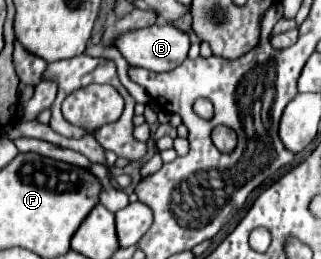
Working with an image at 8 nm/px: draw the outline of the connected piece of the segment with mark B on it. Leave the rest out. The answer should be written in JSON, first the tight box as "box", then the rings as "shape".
{"box":[114,23,190,71],"shape":[[[166,23],[166,25],[150,25],[150,27],[144,27],[144,29],[120,33],[114,39],[114,47],[122,53],[122,57],[132,67],[144,67],[144,69],[150,69],[150,71],[170,71],[170,69],[178,67],[188,57],[190,39],[184,31]]]}

